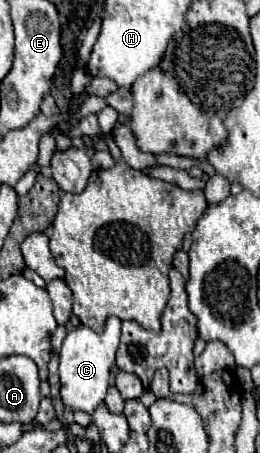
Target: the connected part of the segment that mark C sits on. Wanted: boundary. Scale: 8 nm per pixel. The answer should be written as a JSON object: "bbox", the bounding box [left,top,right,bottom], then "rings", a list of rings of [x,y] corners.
{"bbox":[60,316,122,414],"rings":[[[118,316],[106,318],[104,330],[94,332],[88,326],[78,326],[68,332],[60,350],[60,396],[66,408],[84,410],[88,414],[104,400],[108,390],[110,368],[116,358],[116,350],[120,344],[120,326],[122,320]]]}

